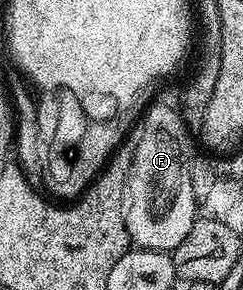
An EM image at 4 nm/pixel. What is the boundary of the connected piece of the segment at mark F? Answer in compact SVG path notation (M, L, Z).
M151 100L146 106L140 125L142 134L136 137L127 183L126 230L137 248L173 251L188 239L188 231L192 231L199 216L200 201L194 195L190 169L194 161L194 145L190 142L192 130L184 123L181 108L175 102L173 105L170 101L158 100Z

